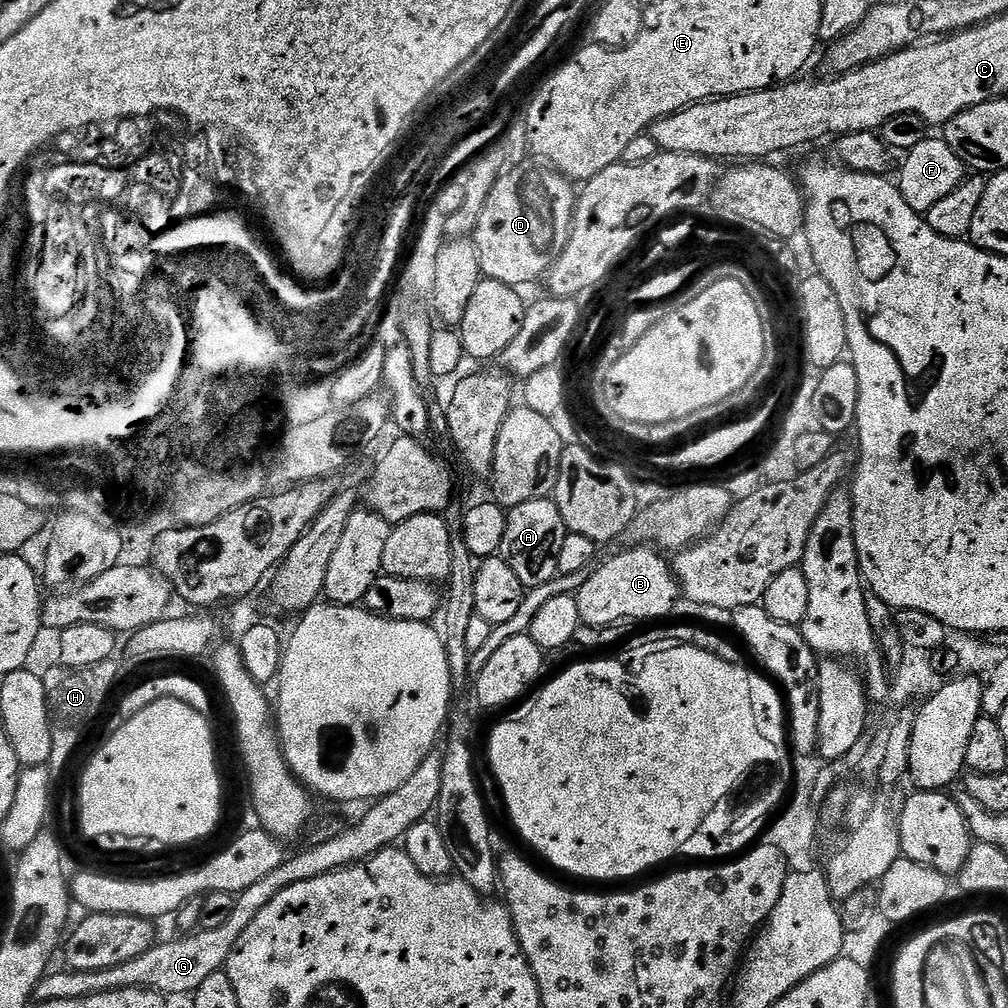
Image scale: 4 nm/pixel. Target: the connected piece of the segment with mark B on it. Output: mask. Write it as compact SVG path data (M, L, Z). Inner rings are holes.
M641 546L639 548L625 548L617 556L608 556L605 564L601 563L596 573L575 592L578 602L578 614L580 623L585 628L607 628L619 625L619 620L656 620L663 621L671 617L676 608L676 599L681 599L680 585L676 583L676 574L672 571L669 561L663 560L661 553L652 546Z

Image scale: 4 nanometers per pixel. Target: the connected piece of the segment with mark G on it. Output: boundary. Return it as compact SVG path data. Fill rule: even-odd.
M440 754L426 757L422 766L414 770L410 782L402 782L398 790L375 801L369 807L372 809L357 824L345 827L337 837L313 843L313 848L306 848L294 856L289 855L283 864L267 874L266 878L255 882L254 886L236 896L234 918L229 918L222 926L214 930L200 928L181 935L178 938L181 940L168 940L165 944L157 942L150 950L146 950L146 954L138 954L138 958L130 958L130 962L122 962L106 970L49 971L37 982L35 999L43 1005L59 1000L81 1000L94 994L123 988L148 988L151 992L159 992L165 998L195 994L205 978L210 978L210 974L221 971L227 965L230 954L238 946L242 934L246 934L246 926L250 926L267 904L278 894L282 894L282 890L294 886L294 882L310 882L310 878L322 878L331 872L341 872L343 868L366 862L370 857L377 856L383 848L399 845L410 826L414 826L420 820L429 819L439 802L443 760L444 757Z

